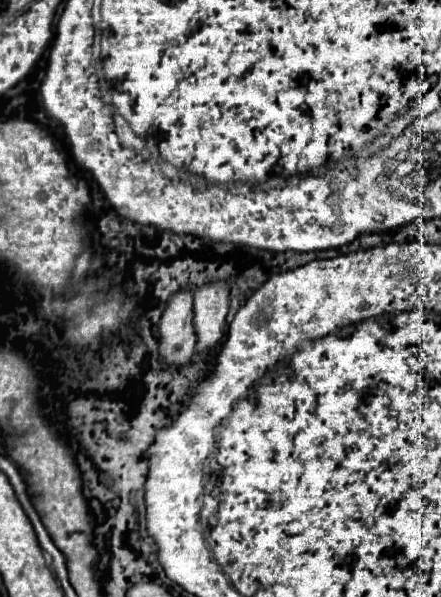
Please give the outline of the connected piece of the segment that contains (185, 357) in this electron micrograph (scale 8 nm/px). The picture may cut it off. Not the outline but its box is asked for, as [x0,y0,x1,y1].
[160,289,196,367]

